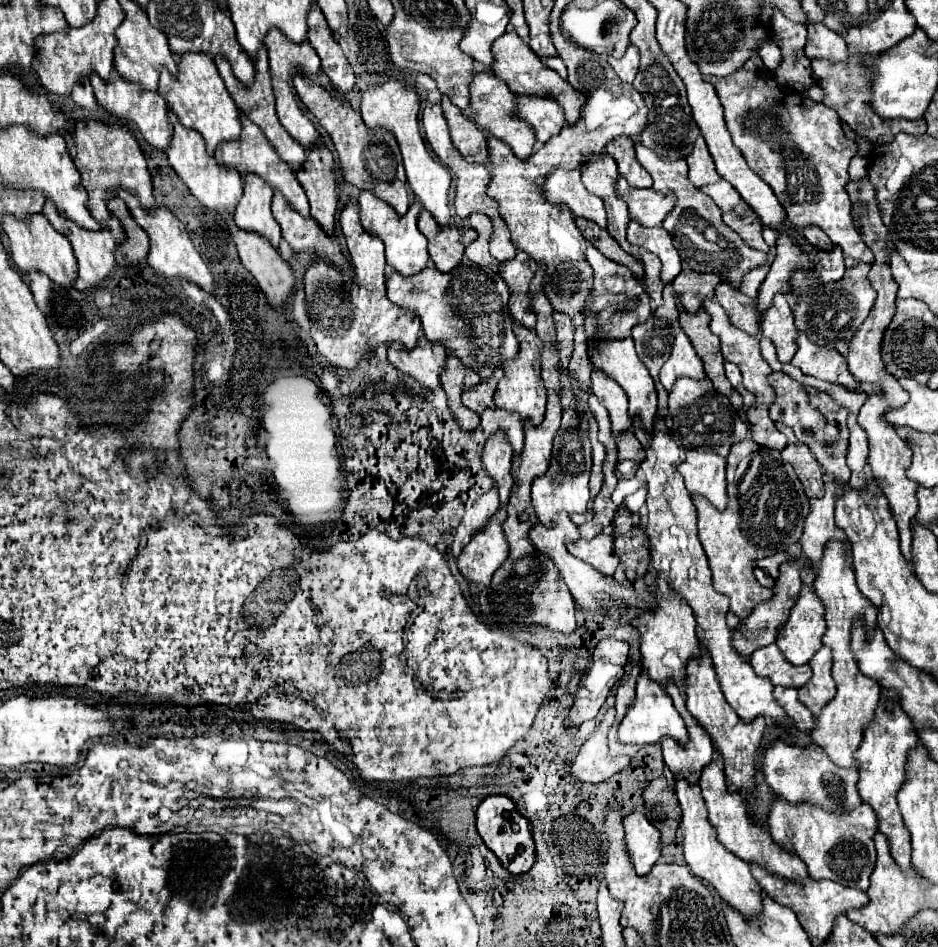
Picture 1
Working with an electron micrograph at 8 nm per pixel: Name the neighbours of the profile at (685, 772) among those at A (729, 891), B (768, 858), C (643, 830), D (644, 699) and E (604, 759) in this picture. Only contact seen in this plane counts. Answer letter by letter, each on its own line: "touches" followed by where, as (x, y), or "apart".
A: touches (686, 781)
B: touches (703, 769)
C: apart
D: touches (683, 721)
E: apart

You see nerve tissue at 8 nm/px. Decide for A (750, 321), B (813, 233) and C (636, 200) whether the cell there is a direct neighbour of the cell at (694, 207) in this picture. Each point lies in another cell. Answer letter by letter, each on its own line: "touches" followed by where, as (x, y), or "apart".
A: touches (730, 283)
B: apart
C: touches (665, 193)

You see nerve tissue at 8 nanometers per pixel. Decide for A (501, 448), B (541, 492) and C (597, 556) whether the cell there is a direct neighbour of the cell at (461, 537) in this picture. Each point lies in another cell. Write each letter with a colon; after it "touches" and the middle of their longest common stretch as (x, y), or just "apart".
A: touches (498, 496)
B: apart
C: apart

